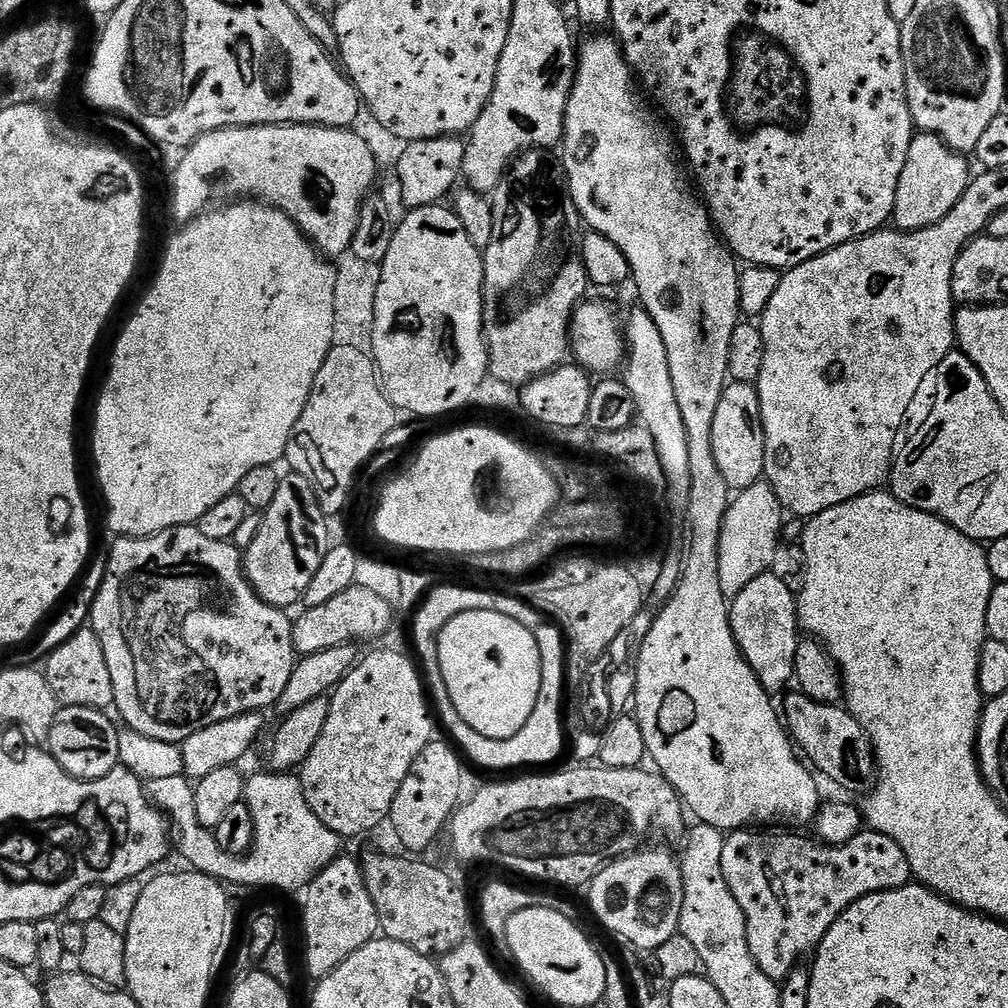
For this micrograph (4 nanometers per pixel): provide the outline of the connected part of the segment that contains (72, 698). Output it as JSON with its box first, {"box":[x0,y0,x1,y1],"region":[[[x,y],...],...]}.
{"box":[42,627,115,710],"region":[[[91,627],[81,628],[66,642],[62,642],[62,646],[55,648],[46,657],[45,664],[48,665],[43,665],[42,671],[57,705],[66,708],[86,706],[101,710],[111,709],[115,705],[114,682],[110,682],[110,666],[106,666],[106,654],[102,650],[102,642]]]}

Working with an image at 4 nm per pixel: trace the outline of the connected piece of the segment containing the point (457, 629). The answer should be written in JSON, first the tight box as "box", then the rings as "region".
{"box":[438,610,544,740],"region":[[[470,610],[458,614],[454,618],[450,618],[450,622],[446,622],[446,626],[442,630],[440,641],[438,641],[438,662],[442,666],[442,678],[446,678],[446,690],[450,690],[450,702],[454,702],[454,710],[458,710],[458,714],[462,714],[462,718],[466,718],[468,725],[474,730],[478,730],[478,734],[499,740],[514,738],[514,734],[518,734],[518,730],[522,730],[522,726],[526,726],[526,722],[538,702],[538,690],[542,682],[544,667],[540,665],[538,642],[532,631],[526,626],[522,626],[522,622],[514,622],[514,618],[506,618],[506,614],[498,614],[490,610]]]}

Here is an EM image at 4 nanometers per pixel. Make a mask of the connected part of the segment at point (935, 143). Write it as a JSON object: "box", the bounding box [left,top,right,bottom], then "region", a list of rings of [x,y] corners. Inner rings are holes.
{"box":[892,132,970,232],"region":[[[928,132],[913,135],[908,161],[906,166],[902,166],[902,178],[898,178],[898,194],[892,211],[892,220],[899,231],[917,232],[926,226],[934,226],[939,220],[946,218],[946,214],[950,214],[954,206],[958,206],[962,194],[968,189],[970,183],[968,164],[964,160],[967,159],[961,153]]]}

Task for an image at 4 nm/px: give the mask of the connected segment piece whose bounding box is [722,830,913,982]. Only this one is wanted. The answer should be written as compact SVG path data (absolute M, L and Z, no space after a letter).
M737 830L727 833L722 846L722 874L738 898L746 918L746 938L754 962L772 980L783 982L792 969L801 963L804 955L815 953L826 938L830 926L838 922L840 915L854 902L875 892L888 892L891 888L905 888L913 879L910 862L894 842L881 832L861 830L844 844L825 844L804 836L791 836L784 830L779 836L776 830Z

